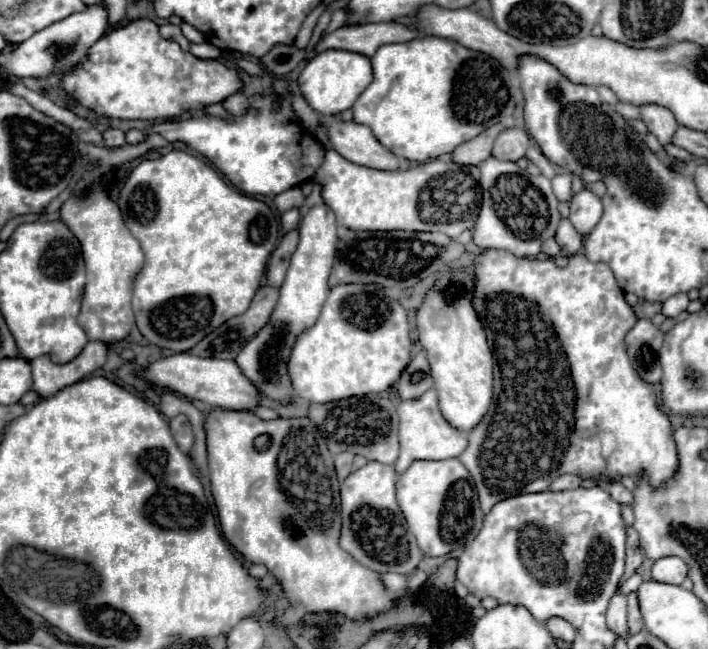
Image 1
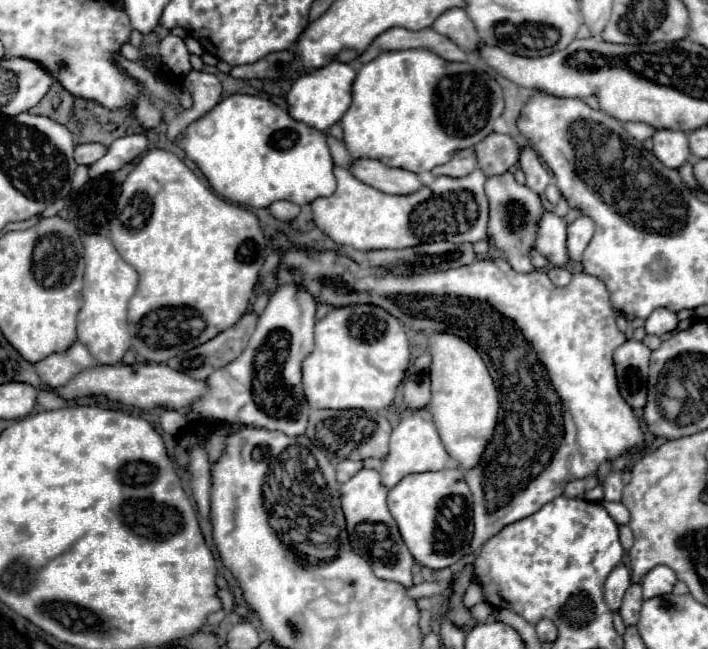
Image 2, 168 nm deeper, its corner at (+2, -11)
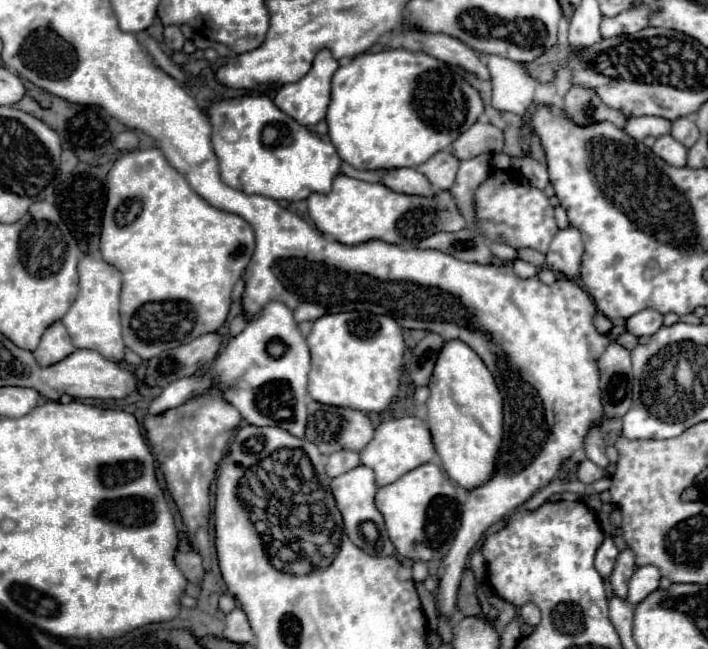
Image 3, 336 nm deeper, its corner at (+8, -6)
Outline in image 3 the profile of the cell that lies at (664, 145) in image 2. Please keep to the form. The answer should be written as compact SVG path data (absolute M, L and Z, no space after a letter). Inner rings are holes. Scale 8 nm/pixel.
M662 135L656 139L652 151L662 157L666 163L674 165L674 167L684 167L686 165L686 155L688 155L688 149L678 143L672 135Z

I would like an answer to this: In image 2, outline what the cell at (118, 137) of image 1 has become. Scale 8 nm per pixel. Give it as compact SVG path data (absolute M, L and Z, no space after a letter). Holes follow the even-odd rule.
M80 144L76 146L74 160L84 166L92 166L96 160L100 160L108 152L108 146L104 144Z

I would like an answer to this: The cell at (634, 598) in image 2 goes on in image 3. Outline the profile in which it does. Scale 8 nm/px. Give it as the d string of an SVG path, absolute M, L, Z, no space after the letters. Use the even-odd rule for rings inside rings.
M624 547L620 553L618 553L618 559L616 559L616 565L610 573L610 583L612 583L612 589L618 597L626 597L626 591L628 591L628 579L630 575L634 573L636 569L636 563L634 563L634 553L630 551L630 547Z

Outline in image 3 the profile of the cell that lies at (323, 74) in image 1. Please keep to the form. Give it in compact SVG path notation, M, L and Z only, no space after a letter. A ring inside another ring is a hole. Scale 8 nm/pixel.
M322 49L314 57L312 69L300 81L288 83L288 85L278 89L278 93L274 97L274 105L280 111L286 111L286 115L290 115L292 119L298 119L298 123L302 123L306 127L316 125L318 121L322 121L326 117L326 109L328 109L328 103L330 103L330 79L332 79L336 69L338 69L338 61L332 57L330 51Z

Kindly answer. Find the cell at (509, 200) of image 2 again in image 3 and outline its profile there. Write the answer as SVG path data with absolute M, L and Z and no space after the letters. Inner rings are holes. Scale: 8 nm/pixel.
M516 259L516 261L512 263L512 267L514 267L514 273L516 273L518 277L522 277L522 279L534 277L534 275L538 273L538 269L536 269L532 263L526 263L526 261L520 261L520 259Z

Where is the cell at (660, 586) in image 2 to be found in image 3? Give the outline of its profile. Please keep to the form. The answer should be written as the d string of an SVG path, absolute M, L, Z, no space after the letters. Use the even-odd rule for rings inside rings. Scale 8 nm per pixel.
M644 565L634 571L634 575L628 581L628 595L626 599L636 605L642 599L646 599L652 591L658 589L660 583L660 571L654 565Z

